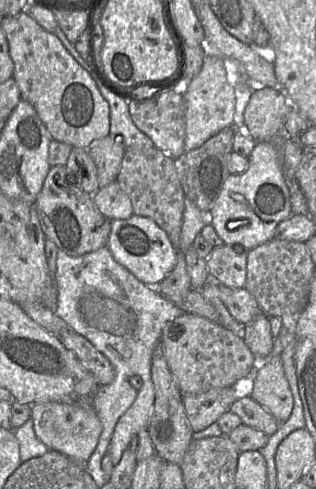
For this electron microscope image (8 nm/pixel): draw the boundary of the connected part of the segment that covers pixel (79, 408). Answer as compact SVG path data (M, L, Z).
M42 402L31 406L31 419L37 438L48 449L58 451L76 462L86 462L97 447L103 427L89 405L66 402Z

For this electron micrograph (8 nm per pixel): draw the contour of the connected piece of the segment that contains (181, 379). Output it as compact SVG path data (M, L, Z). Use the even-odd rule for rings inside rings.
M184 313L165 324L161 335L162 354L182 394L201 394L215 388L233 386L238 380L252 376L259 360L242 337L205 317Z

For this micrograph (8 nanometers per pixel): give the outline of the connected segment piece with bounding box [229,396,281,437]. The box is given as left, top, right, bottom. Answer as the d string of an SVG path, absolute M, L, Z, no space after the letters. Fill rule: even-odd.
M250 396L236 399L229 411L236 414L244 425L260 430L268 437L281 425L268 410Z

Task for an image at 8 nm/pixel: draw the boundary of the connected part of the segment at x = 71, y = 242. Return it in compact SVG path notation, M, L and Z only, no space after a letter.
M65 165L51 167L34 205L47 239L68 255L82 256L107 246L111 220L99 212L92 195L69 183Z

